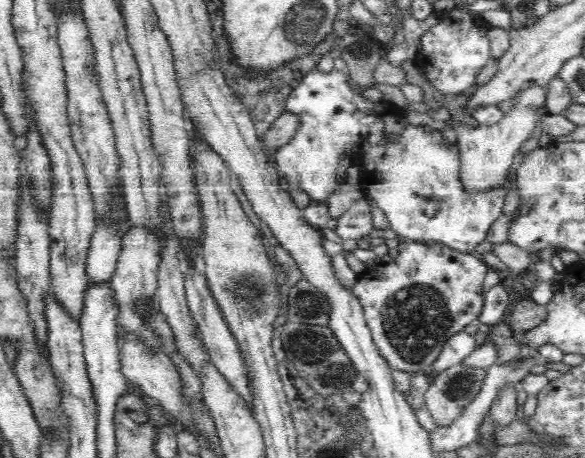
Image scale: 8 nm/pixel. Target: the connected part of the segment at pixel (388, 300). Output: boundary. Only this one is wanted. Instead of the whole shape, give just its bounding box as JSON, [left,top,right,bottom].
[351,241,491,375]

